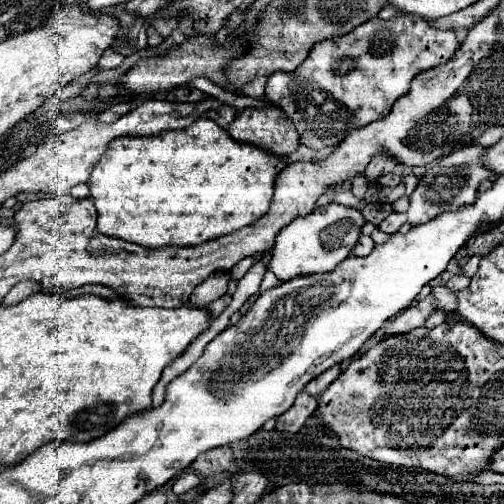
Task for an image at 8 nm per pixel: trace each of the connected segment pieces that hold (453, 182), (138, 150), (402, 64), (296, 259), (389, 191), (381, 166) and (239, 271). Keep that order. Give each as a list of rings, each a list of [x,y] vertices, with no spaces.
[[[466,145],[466,147],[450,153],[448,157],[426,165],[426,171],[420,177],[416,191],[410,195],[410,209],[402,215],[390,213],[378,225],[378,229],[384,233],[396,233],[404,223],[410,223],[412,227],[416,227],[416,225],[428,223],[428,219],[436,219],[438,213],[442,215],[446,211],[458,211],[462,207],[468,207],[470,203],[474,203],[474,199],[478,195],[478,185],[482,181],[494,181],[496,179],[494,171],[490,171],[490,167],[486,167],[486,163],[482,163],[482,155],[486,155],[486,147]]]
[[[198,117],[186,129],[168,129],[150,137],[118,137],[114,139],[88,179],[90,197],[98,211],[98,231],[138,243],[148,249],[160,247],[194,247],[210,239],[228,235],[266,215],[274,183],[282,169],[288,167],[286,157],[270,155],[254,143],[238,143],[212,119]]]
[[[398,13],[392,19],[368,19],[362,27],[338,37],[328,39],[326,43],[316,43],[314,51],[300,63],[292,73],[274,73],[268,77],[264,97],[278,103],[286,111],[286,115],[294,121],[296,131],[300,133],[300,143],[310,149],[336,147],[350,129],[364,127],[376,119],[382,119],[390,113],[390,107],[398,97],[408,93],[410,79],[426,69],[432,69],[440,63],[446,63],[460,47],[456,31],[440,31],[432,27],[426,19],[412,19]]]
[[[340,203],[326,205],[324,213],[320,207],[306,217],[298,217],[288,227],[284,227],[282,235],[276,237],[276,247],[272,251],[272,261],[268,269],[274,271],[280,281],[290,281],[294,277],[310,273],[328,273],[350,255],[350,251],[358,243],[364,225],[366,219],[360,209]]]
[[[402,179],[402,183],[396,185],[396,187],[382,187],[382,191],[380,191],[380,201],[382,201],[382,203],[394,203],[398,197],[404,195],[404,191],[406,191],[406,183],[404,183],[404,179]]]
[[[376,155],[376,157],[370,161],[370,165],[366,167],[366,177],[376,181],[380,175],[394,171],[396,165],[398,165],[398,163],[394,163],[394,159],[390,159],[390,155]]]
[[[244,258],[230,271],[231,278],[240,280],[254,264],[255,261],[252,258]]]

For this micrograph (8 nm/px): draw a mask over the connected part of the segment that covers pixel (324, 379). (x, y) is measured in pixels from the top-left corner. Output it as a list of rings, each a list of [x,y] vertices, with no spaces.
[[[330,367],[330,371],[324,371],[322,375],[318,375],[318,379],[312,379],[306,387],[304,387],[304,393],[312,395],[312,397],[320,397],[320,393],[340,375],[340,367]]]

